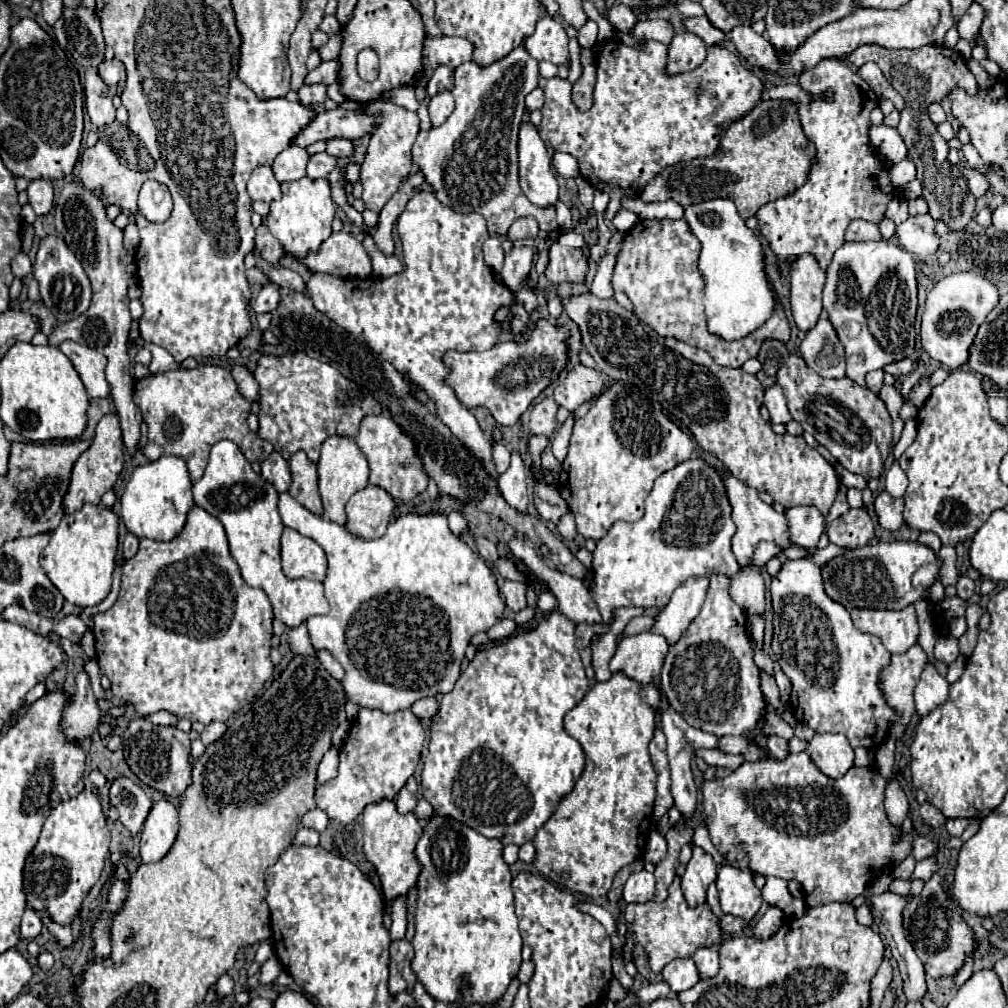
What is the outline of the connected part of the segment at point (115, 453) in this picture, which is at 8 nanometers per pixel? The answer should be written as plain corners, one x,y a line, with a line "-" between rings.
107,414
97,424
93,444
73,464
69,490
67,490
67,494
63,496
63,502
61,502
63,512
71,514
71,512
79,510
83,506
83,502
87,502
87,504
99,504
101,496
107,490
111,490
113,484
117,482
117,478
121,474
121,468
123,468
123,460
125,458
123,458
123,438
121,438
119,418
115,414

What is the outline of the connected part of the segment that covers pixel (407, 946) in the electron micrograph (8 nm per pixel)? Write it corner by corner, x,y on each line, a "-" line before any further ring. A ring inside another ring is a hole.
395,940
391,942
391,964
389,964
389,994
397,996
405,990
409,990
413,978
411,972
411,958
413,958
413,946
407,940

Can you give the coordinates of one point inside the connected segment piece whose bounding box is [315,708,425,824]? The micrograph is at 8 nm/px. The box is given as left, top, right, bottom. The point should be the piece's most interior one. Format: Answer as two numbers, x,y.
382,750

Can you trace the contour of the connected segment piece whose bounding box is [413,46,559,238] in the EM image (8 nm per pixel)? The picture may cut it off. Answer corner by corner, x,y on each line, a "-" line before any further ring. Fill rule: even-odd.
519,46
509,52
505,58
489,64
479,66
475,62
465,62
455,68
455,86
451,90
455,98
455,110
447,118
445,124
431,128
427,132
419,132
413,144
413,162
419,164
421,172
429,180
435,190
435,196
441,204
451,208
459,208
459,212
479,212
487,218
487,228
491,234
505,236
509,226
525,216
531,216
539,224
539,238
547,238
551,230
557,230
559,224
555,220
553,206
537,206
527,200
527,196
519,188
517,176
517,130
523,120
525,110
525,96
537,88
539,82
539,68
537,62
529,56
529,52

